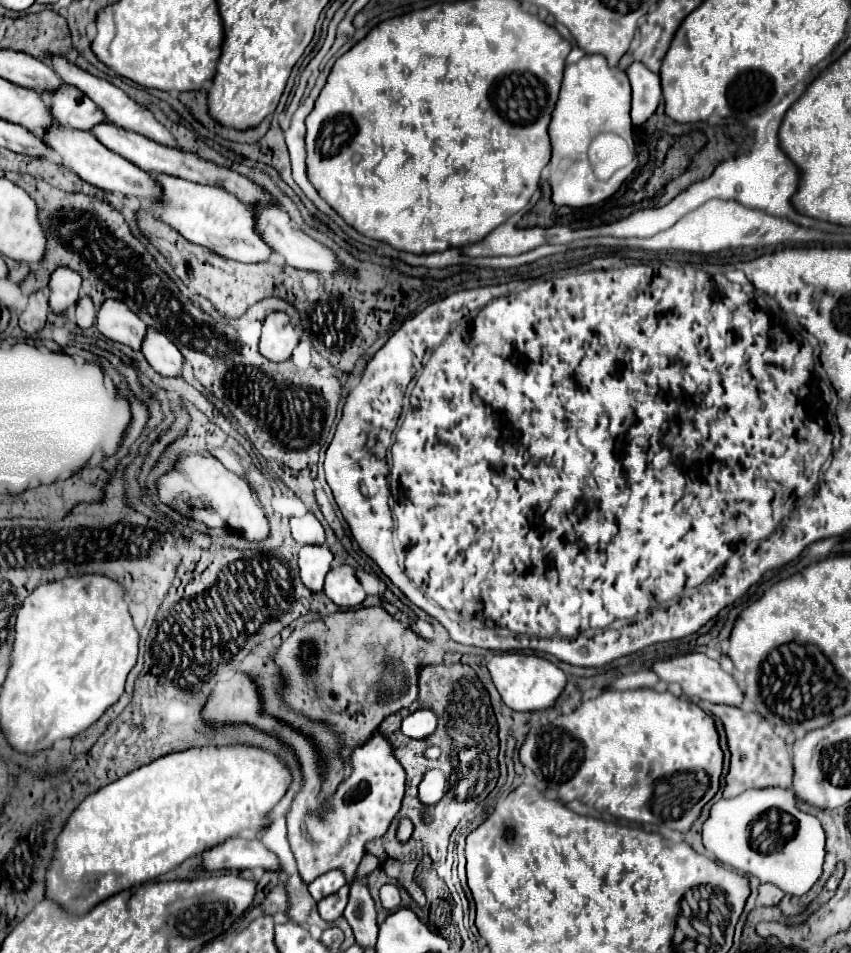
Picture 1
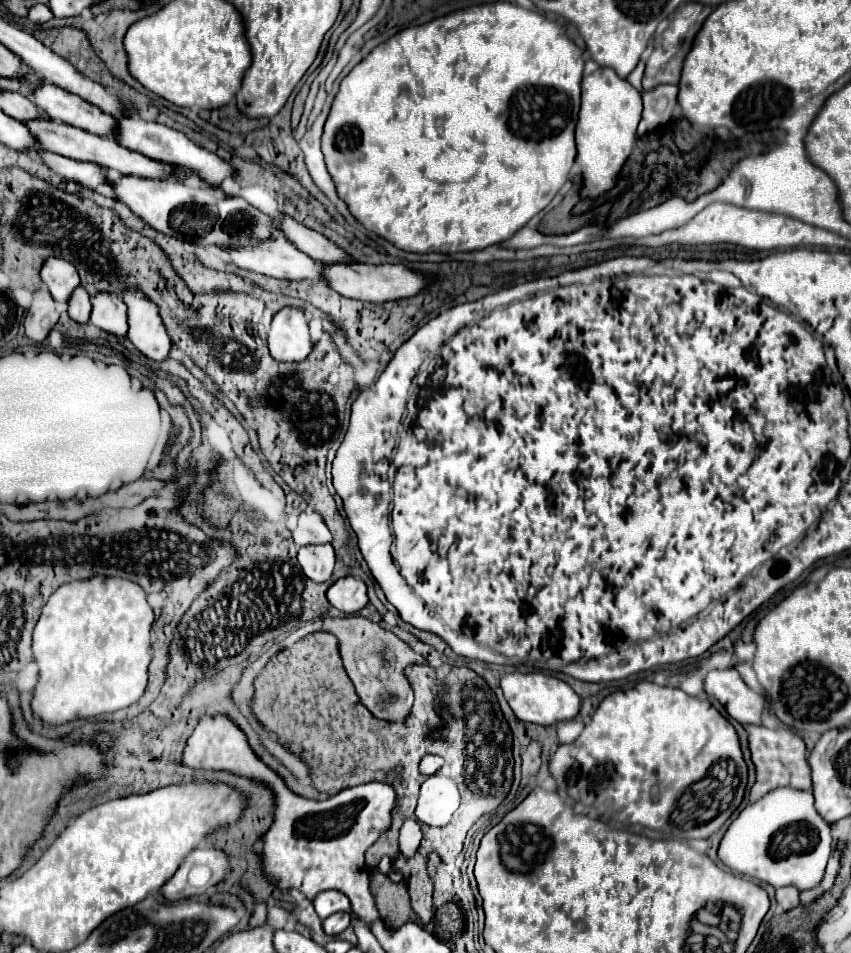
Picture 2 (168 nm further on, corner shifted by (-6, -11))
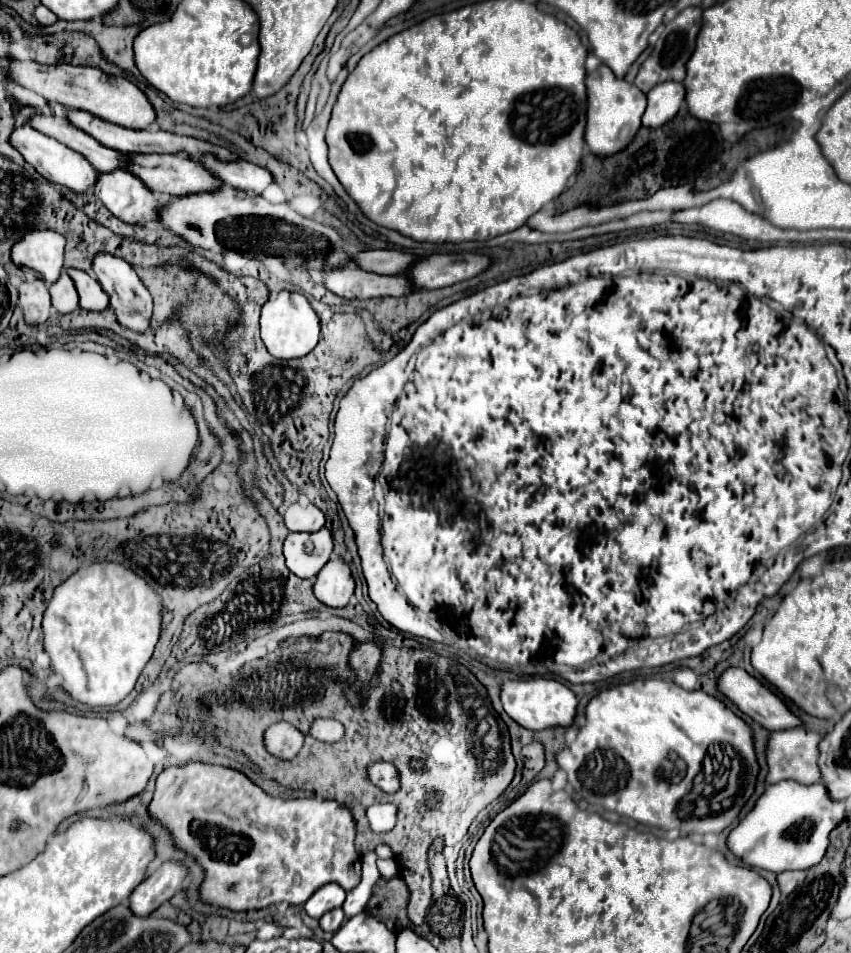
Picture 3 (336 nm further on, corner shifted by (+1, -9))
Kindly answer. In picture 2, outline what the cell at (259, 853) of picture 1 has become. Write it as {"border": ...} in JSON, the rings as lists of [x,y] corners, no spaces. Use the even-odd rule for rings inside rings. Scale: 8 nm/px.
{"border":[[[202,847],[188,855],[176,875],[164,885],[162,893],[168,901],[182,901],[204,895],[230,873],[230,855],[216,847]]]}

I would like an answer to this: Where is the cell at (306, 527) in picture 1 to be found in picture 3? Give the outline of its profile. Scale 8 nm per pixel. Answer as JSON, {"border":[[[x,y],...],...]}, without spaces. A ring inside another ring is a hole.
{"border":[[[293,503],[287,511],[285,511],[285,525],[287,529],[293,531],[307,531],[313,533],[317,529],[321,529],[325,525],[325,515],[319,507],[315,507],[313,503]]]}

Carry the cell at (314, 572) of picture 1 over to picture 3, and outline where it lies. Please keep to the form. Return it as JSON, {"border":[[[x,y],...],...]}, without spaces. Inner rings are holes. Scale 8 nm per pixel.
{"border":[[[327,527],[315,533],[289,533],[285,539],[285,559],[291,573],[301,579],[313,579],[321,565],[329,561],[333,537]]]}

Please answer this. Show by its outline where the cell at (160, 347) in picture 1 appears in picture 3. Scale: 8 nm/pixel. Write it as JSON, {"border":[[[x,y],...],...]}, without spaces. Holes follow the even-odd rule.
{"border":[[[97,253],[93,257],[93,273],[97,277],[97,281],[101,283],[103,291],[109,295],[109,305],[113,307],[117,319],[121,321],[121,325],[129,327],[131,331],[147,331],[149,327],[149,319],[151,319],[151,309],[153,309],[153,301],[149,291],[145,289],[145,285],[141,283],[141,279],[137,277],[137,273],[133,271],[133,267],[127,261],[121,261],[115,255],[109,253]]]}

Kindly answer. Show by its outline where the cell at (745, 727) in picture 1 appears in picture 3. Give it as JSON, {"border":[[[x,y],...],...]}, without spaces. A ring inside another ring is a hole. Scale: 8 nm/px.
{"border":[[[803,727],[771,733],[769,747],[767,747],[767,763],[769,763],[767,783],[777,783],[783,779],[793,779],[793,781],[799,781],[803,785],[819,783],[821,769],[817,765],[817,759],[819,759],[819,741],[821,739],[823,739],[821,733],[813,733],[813,731],[807,731]]]}

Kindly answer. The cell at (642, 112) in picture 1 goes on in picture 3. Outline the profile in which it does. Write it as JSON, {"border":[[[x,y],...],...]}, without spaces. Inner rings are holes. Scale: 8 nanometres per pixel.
{"border":[[[665,81],[647,93],[649,105],[643,113],[643,127],[661,127],[671,121],[685,101],[685,87],[677,81]]]}

